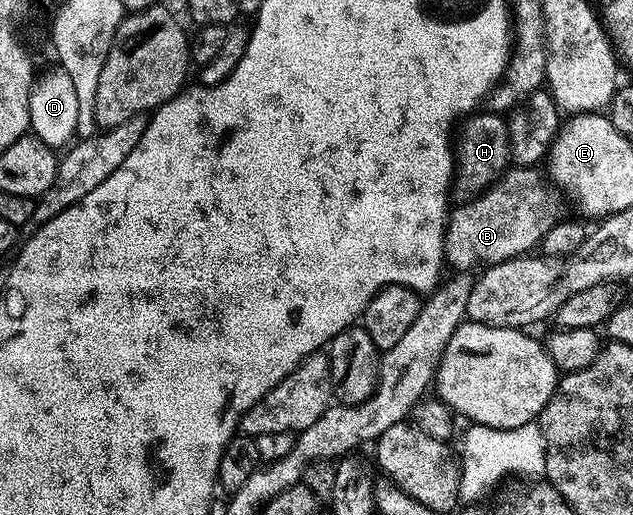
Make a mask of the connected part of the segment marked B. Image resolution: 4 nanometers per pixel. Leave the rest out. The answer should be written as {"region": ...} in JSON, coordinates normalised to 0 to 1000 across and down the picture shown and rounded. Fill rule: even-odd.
{"region":[[[850,324],[807,326],[769,375],[750,390],[725,396],[724,408],[719,404],[709,416],[703,513],[712,524],[749,526],[757,517],[788,515],[791,507],[823,499],[855,478],[859,456],[889,427],[891,375],[853,330]]]}

